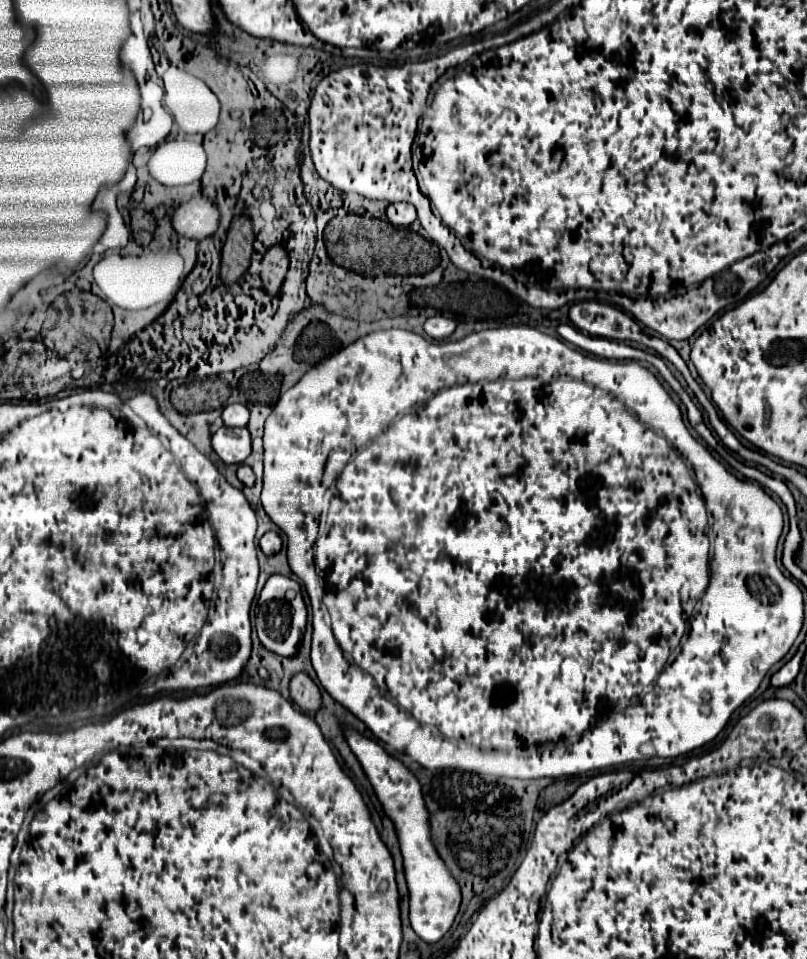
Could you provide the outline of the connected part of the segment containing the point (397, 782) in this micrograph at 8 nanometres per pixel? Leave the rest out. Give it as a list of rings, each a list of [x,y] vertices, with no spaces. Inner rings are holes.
[[[354,727],[344,729],[344,737],[360,761],[384,813],[390,817],[390,821],[396,827],[396,835],[400,841],[400,851],[404,859],[404,875],[408,883],[408,893],[410,893],[410,923],[414,933],[426,941],[426,943],[436,943],[440,941],[446,931],[452,927],[454,917],[458,913],[462,893],[448,871],[446,863],[438,855],[434,843],[432,843],[432,833],[430,833],[430,819],[428,819],[428,809],[422,797],[422,785],[420,781],[410,773],[410,769],[396,757],[392,757],[378,741],[364,737],[358,733]]]

